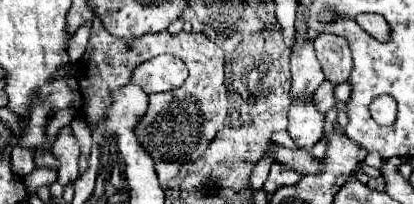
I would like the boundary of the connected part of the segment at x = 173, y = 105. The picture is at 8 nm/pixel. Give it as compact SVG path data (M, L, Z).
M95 18L87 52L77 64L79 90L85 102L81 114L87 124L97 122L111 102L111 90L127 84L135 66L159 54L173 54L181 58L189 68L189 78L179 90L149 95L149 110L147 116L141 120L137 134L153 160L175 160L187 164L201 158L209 142L223 128L229 104L223 86L223 50L217 44L209 42L205 34L185 30L181 30L179 34L169 34L167 30L163 30L163 34L143 34L143 38L121 40L111 36Z

